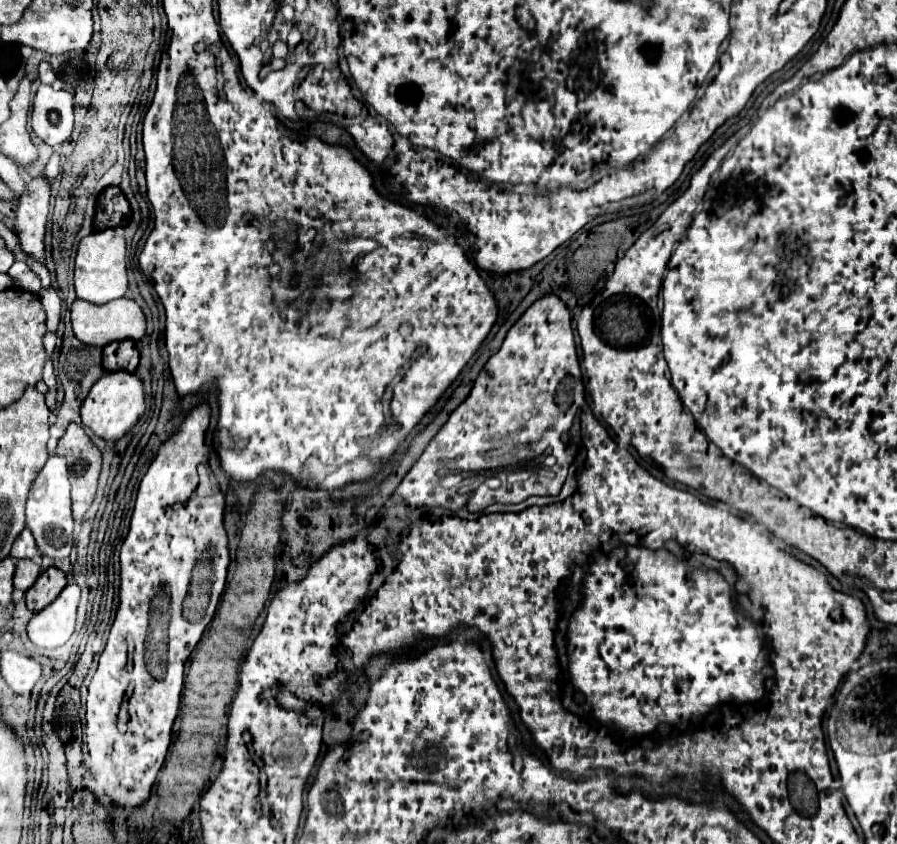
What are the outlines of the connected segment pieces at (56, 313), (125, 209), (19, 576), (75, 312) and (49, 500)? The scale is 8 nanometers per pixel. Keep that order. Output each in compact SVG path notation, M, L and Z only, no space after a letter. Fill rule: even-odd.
M53 286L41 288L39 298L41 298L41 304L43 304L45 314L47 314L47 328L49 330L57 330L59 318L61 318L61 300L59 300L55 288Z
M117 186L105 188L97 196L93 228L107 230L107 228L115 228L115 226L127 226L129 220L131 220L131 208L129 208L129 202L125 200L123 192Z
M19 560L17 568L15 568L15 578L13 584L17 590L25 592L27 588L31 588L37 580L37 576L41 574L41 566L35 564L33 560Z
M117 298L103 306L97 306L85 300L75 300L71 306L71 326L73 326L77 340L89 346L107 346L109 342L115 342L115 340L135 340L137 342L145 336L143 310L137 306L135 300L129 300L129 298Z
M49 446L49 458L39 470L35 484L31 486L31 494L27 498L25 526L33 532L33 538L37 542L39 554L51 556L51 558L67 558L73 548L73 518L71 518L71 498L69 498L69 470L63 456L55 454L55 446Z

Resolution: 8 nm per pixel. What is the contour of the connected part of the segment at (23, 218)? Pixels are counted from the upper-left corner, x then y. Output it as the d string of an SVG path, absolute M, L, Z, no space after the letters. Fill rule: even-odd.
M45 176L33 178L25 186L25 192L19 196L17 216L13 218L21 248L41 262L45 262L43 234L49 212L49 196L51 196L51 182Z

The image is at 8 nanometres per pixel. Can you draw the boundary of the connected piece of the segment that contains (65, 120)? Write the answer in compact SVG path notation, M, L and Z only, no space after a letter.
M41 84L33 100L31 128L49 146L57 146L65 142L73 130L71 94Z

